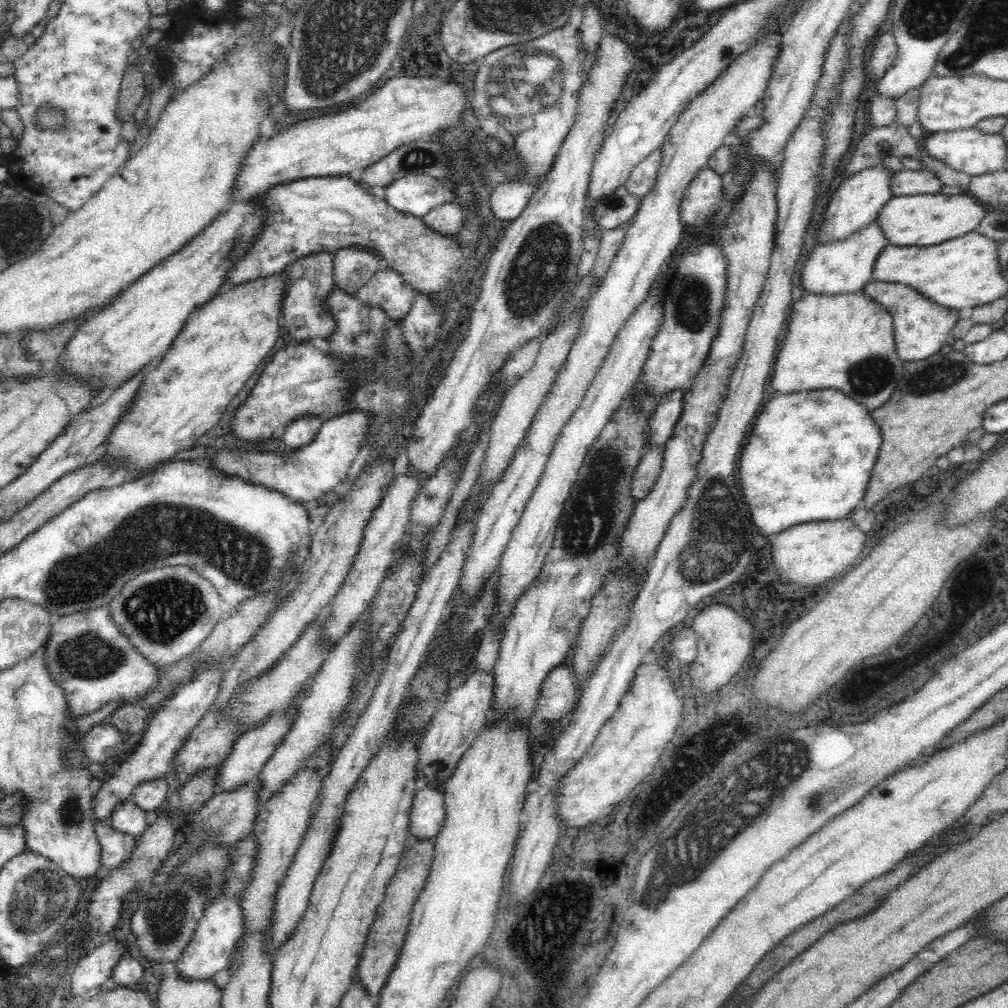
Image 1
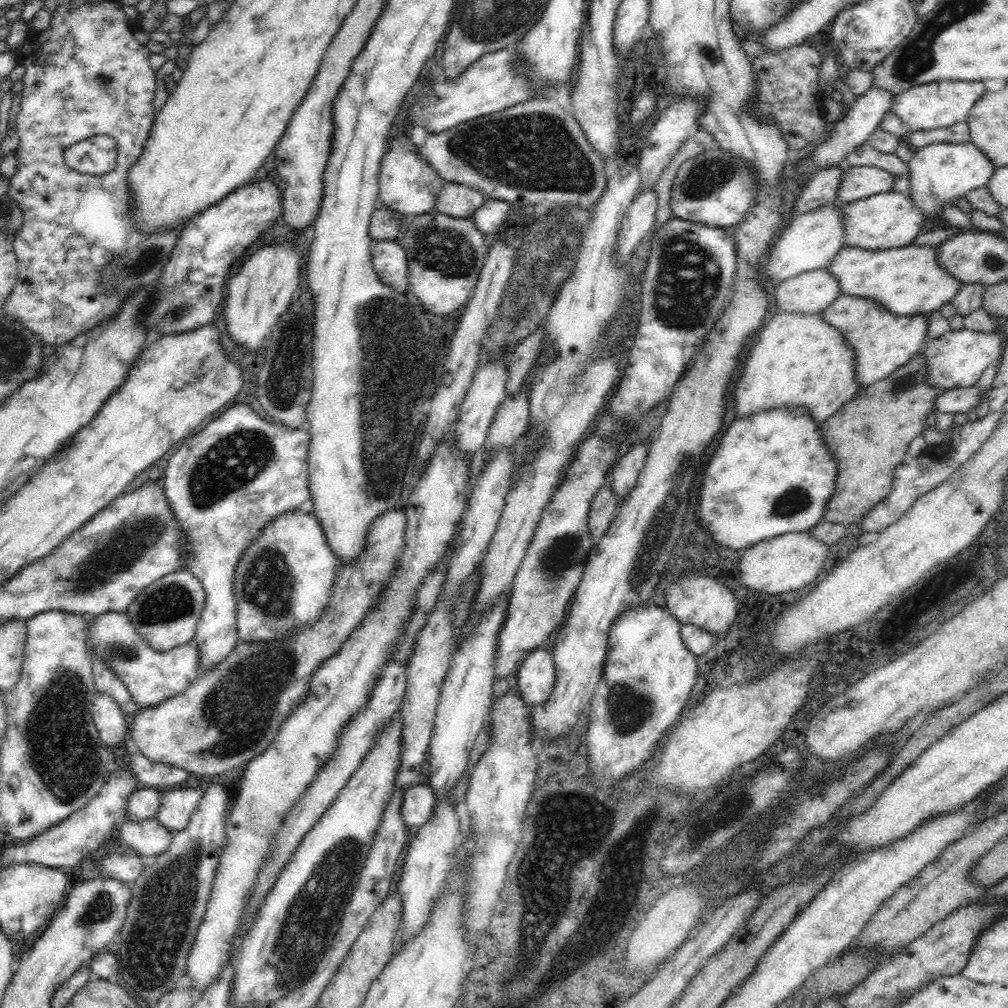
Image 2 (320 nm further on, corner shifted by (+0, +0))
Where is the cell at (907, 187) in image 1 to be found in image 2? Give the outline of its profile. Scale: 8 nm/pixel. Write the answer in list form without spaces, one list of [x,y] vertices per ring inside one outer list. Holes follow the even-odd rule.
[[[844,166],[838,184],[837,203],[852,202],[860,198],[888,192],[892,188],[892,174],[876,166]]]

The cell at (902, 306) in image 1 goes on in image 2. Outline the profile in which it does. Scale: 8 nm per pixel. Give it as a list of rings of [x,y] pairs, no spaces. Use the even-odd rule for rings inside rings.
[[[839,295],[821,314],[829,326],[843,335],[846,345],[854,349],[854,381],[860,386],[868,386],[892,374],[918,354],[927,340],[928,317],[898,316],[866,298]]]

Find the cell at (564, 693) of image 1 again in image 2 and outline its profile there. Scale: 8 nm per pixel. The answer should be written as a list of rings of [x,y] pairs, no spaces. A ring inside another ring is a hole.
[[[549,645],[532,649],[523,656],[512,675],[524,705],[546,702],[554,688],[554,661]]]

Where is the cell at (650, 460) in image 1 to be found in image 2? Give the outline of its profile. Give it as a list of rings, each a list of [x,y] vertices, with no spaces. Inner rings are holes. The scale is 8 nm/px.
[[[608,484],[600,486],[594,494],[588,508],[588,531],[592,535],[594,545],[599,544],[603,534],[606,534],[619,505],[618,497],[610,491]]]

